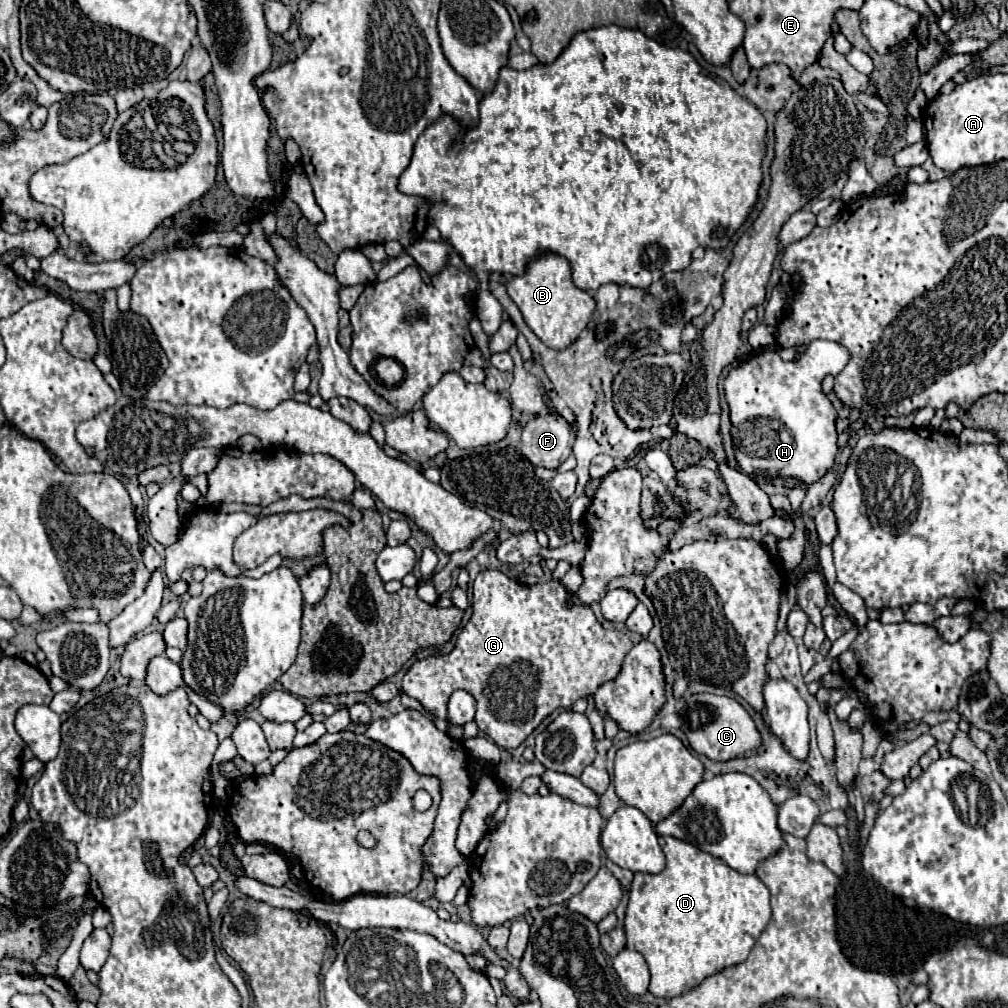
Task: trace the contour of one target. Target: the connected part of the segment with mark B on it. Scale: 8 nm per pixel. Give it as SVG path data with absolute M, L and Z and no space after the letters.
M547 254L533 260L523 276L515 276L507 282L507 294L521 310L527 326L545 346L553 350L565 350L571 342L575 342L595 310L595 300L591 294L573 284L569 260L557 254Z

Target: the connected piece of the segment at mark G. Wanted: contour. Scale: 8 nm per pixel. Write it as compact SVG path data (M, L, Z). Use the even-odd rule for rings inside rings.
M483 570L473 582L473 614L457 634L455 648L449 654L429 654L407 668L403 676L403 692L411 698L419 696L419 702L427 710L431 710L437 718L447 720L449 696L457 688L463 688L477 700L475 722L479 730L505 750L517 748L555 708L571 708L573 702L593 696L603 682L613 680L621 670L623 658L633 646L625 632L605 630L589 606L573 604L567 608L567 594L565 586L557 580L531 588L507 578L499 570Z

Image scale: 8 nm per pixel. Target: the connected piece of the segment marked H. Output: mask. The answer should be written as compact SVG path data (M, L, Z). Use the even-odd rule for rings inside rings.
M813 340L799 362L783 362L777 352L767 350L731 368L725 380L725 398L731 408L735 458L743 472L749 476L765 472L769 478L797 478L811 484L835 466L837 412L821 392L821 380L827 374L839 374L849 358L845 346Z

